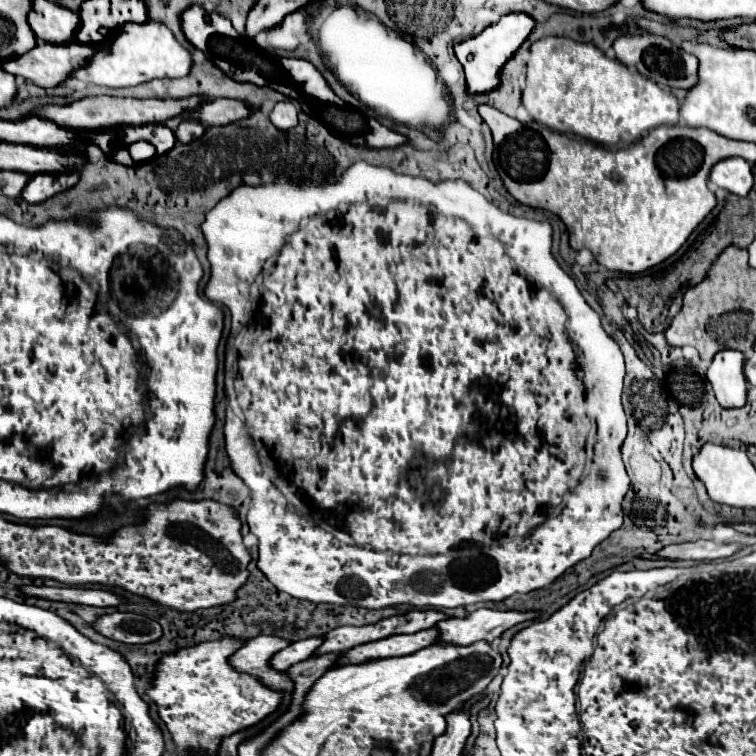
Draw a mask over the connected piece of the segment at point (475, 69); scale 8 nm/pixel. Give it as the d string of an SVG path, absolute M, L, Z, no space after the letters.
M513 12L513 14L503 16L497 24L491 24L489 28L485 28L479 36L473 36L473 38L467 38L467 40L455 44L455 56L459 58L459 62L465 68L467 88L471 92L489 92L489 90L493 90L499 84L501 66L513 56L513 52L529 36L533 26L535 26L535 20L529 14Z

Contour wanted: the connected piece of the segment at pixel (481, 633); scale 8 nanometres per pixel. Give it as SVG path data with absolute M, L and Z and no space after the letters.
M481 608L463 618L451 618L439 622L437 628L441 632L439 642L453 642L453 644L473 644L479 640L493 642L497 640L507 628L535 620L539 612L519 612L519 610L489 610Z

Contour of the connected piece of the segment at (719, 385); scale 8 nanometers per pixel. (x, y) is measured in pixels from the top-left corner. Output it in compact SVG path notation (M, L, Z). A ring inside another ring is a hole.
M721 350L715 354L713 364L707 370L707 380L711 382L717 402L723 408L741 408L747 402L747 378L743 376L745 354L737 350Z

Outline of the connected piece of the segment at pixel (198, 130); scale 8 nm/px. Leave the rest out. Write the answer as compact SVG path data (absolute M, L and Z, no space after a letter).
M183 120L183 122L179 124L175 136L177 136L177 140L179 140L181 144L189 144L191 140L197 140L199 136L203 136L203 132L205 132L203 124L191 122L191 120Z

